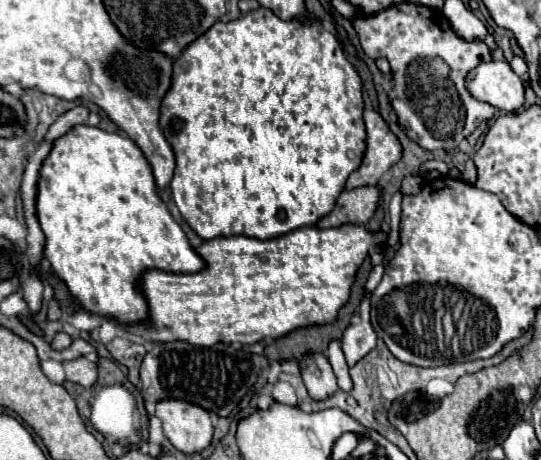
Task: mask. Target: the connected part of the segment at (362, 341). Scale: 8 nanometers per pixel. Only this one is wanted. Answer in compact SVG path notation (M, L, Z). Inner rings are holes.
M370 292L362 300L359 307L360 318L358 318L358 322L350 324L344 330L344 336L342 336L342 350L344 350L346 362L350 366L356 364L360 358L364 358L376 346L376 340L378 340L376 332L370 326L370 300L372 294Z

